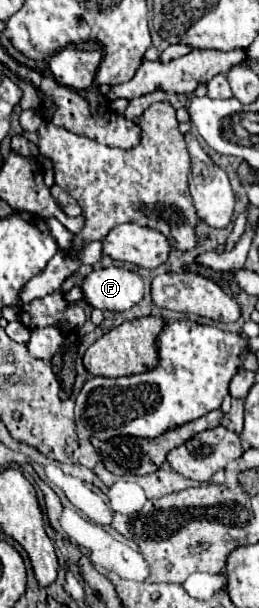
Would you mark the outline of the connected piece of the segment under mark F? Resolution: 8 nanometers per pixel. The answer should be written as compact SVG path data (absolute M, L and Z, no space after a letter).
M108 266L98 268L90 276L86 276L82 290L84 300L92 308L128 310L142 300L144 284L136 272L118 266Z

